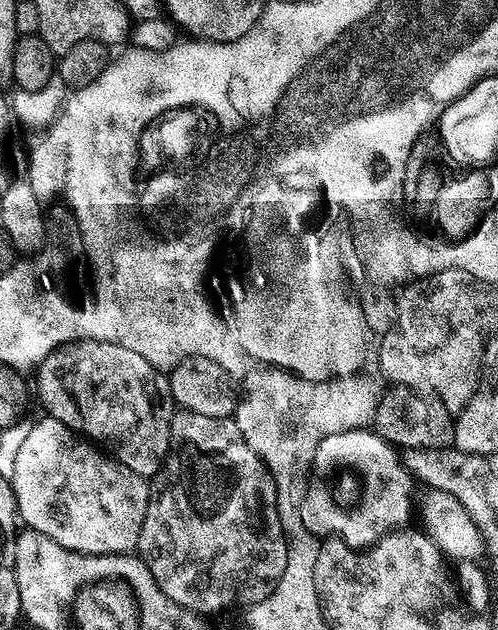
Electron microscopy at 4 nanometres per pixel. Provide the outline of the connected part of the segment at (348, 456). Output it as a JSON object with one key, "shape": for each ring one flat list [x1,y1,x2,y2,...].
{"shape":[[373,430,332,434,321,442,321,446,317,446,315,460,311,464,311,479,307,481,303,517,314,536,338,538,350,548,366,550,388,532,406,525,403,523,407,514,413,510,411,484,413,478,403,467,400,453]]}

